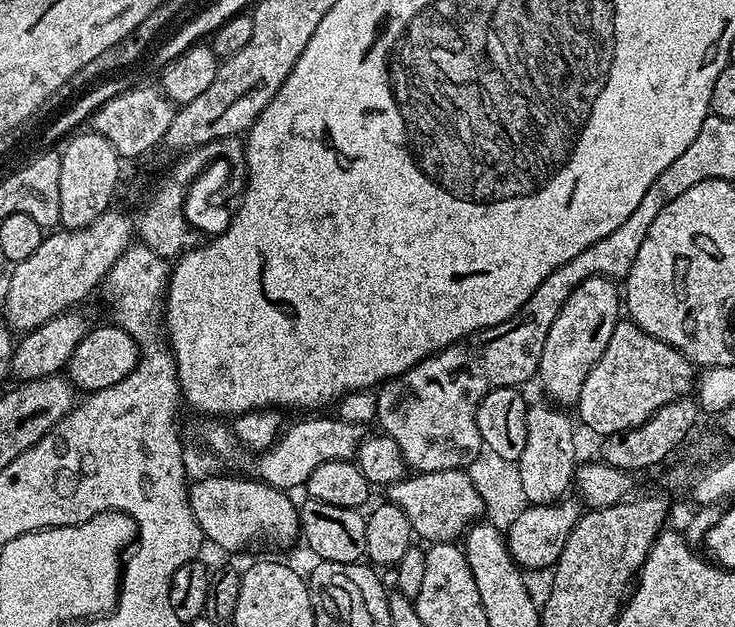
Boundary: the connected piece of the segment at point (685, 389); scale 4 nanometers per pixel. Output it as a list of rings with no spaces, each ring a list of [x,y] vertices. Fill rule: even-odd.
[[[621,319],[619,324],[614,326],[614,334],[610,334],[610,342],[606,345],[606,350],[602,350],[602,358],[598,358],[598,362],[594,366],[594,370],[590,370],[590,374],[586,378],[586,386],[582,386],[582,394],[580,395],[580,403],[578,405],[578,411],[580,411],[580,420],[588,428],[593,428],[594,431],[600,432],[601,437],[609,436],[615,432],[621,432],[627,428],[633,428],[638,426],[642,422],[646,422],[646,418],[650,418],[656,411],[662,406],[666,406],[670,402],[679,400],[682,396],[687,396],[693,391],[694,388],[694,365],[691,360],[685,358],[685,356],[679,352],[677,348],[670,347],[666,342],[662,342],[658,338],[654,338],[650,334],[646,334],[637,326],[632,323],[631,319]]]

